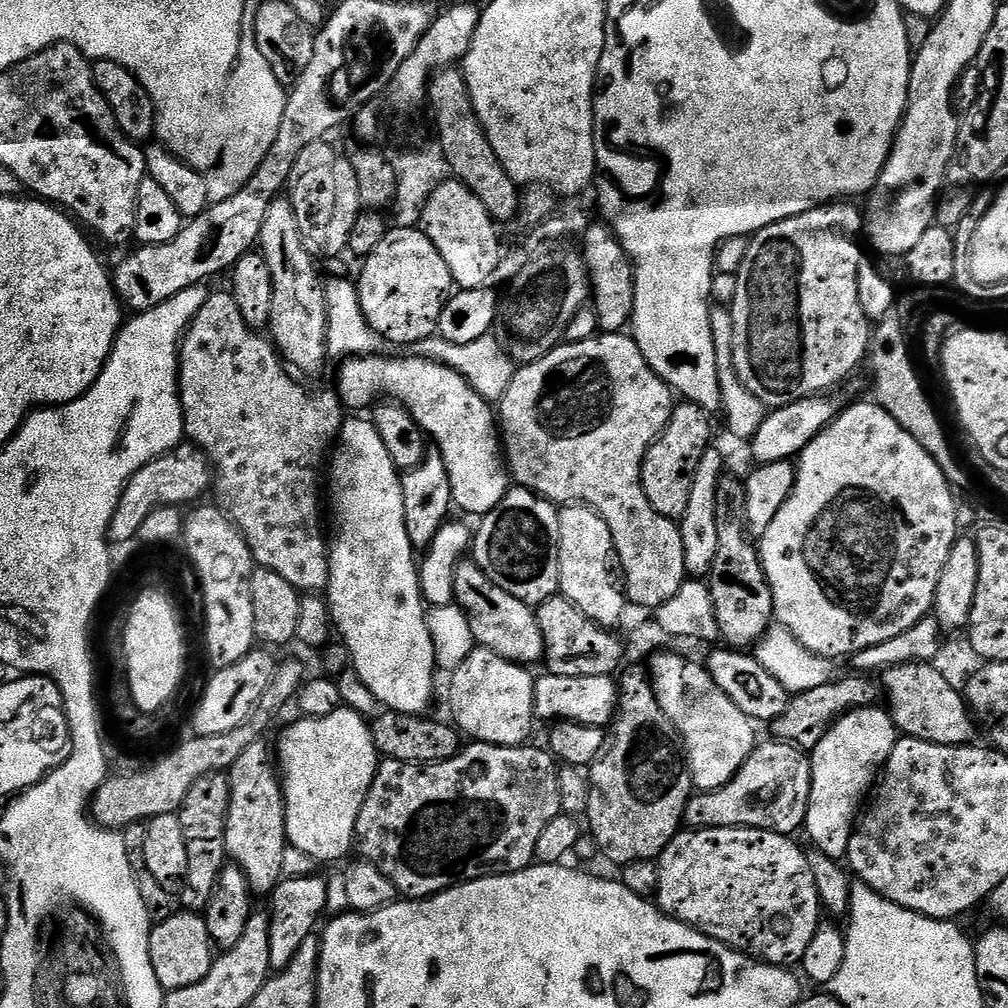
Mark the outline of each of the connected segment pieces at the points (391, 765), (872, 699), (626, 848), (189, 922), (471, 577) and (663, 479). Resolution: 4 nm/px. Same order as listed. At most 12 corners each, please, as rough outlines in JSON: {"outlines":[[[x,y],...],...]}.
{"outlines":[[[551,752],[379,761],[358,852],[406,900],[532,867]],[[875,679],[797,692],[771,735],[811,750],[836,717],[881,699]],[[647,671],[587,769],[587,831],[623,866],[681,831],[692,772]],[[176,910],[150,934],[150,962],[167,991],[210,974],[203,915]],[[476,561],[454,574],[473,641],[515,664],[544,658],[536,613]],[[673,407],[646,450],[640,485],[654,510],[679,521],[702,454],[709,413]]]}

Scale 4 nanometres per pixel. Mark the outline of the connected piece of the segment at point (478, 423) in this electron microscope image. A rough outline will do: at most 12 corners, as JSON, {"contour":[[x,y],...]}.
{"contour":[[413,354],[345,359],[348,410],[401,404],[475,518],[510,487],[498,416]]}

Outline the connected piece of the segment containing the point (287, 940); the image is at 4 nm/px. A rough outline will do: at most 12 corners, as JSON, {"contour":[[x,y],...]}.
{"contour":[[320,874],[270,894],[270,966],[283,970],[329,911]]}

